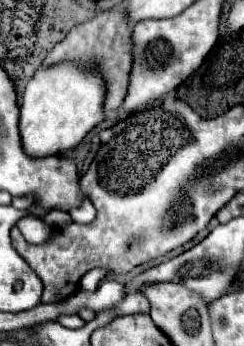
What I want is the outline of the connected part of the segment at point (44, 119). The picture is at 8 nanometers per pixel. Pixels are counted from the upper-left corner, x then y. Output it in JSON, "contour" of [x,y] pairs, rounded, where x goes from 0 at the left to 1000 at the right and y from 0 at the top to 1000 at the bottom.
{"contour":[[[242,182],[160,199],[94,269],[78,303],[78,390],[94,436],[135,460],[258,448],[316,425],[340,396],[422,350],[430,251],[406,217],[307,194],[307,182]]]}

